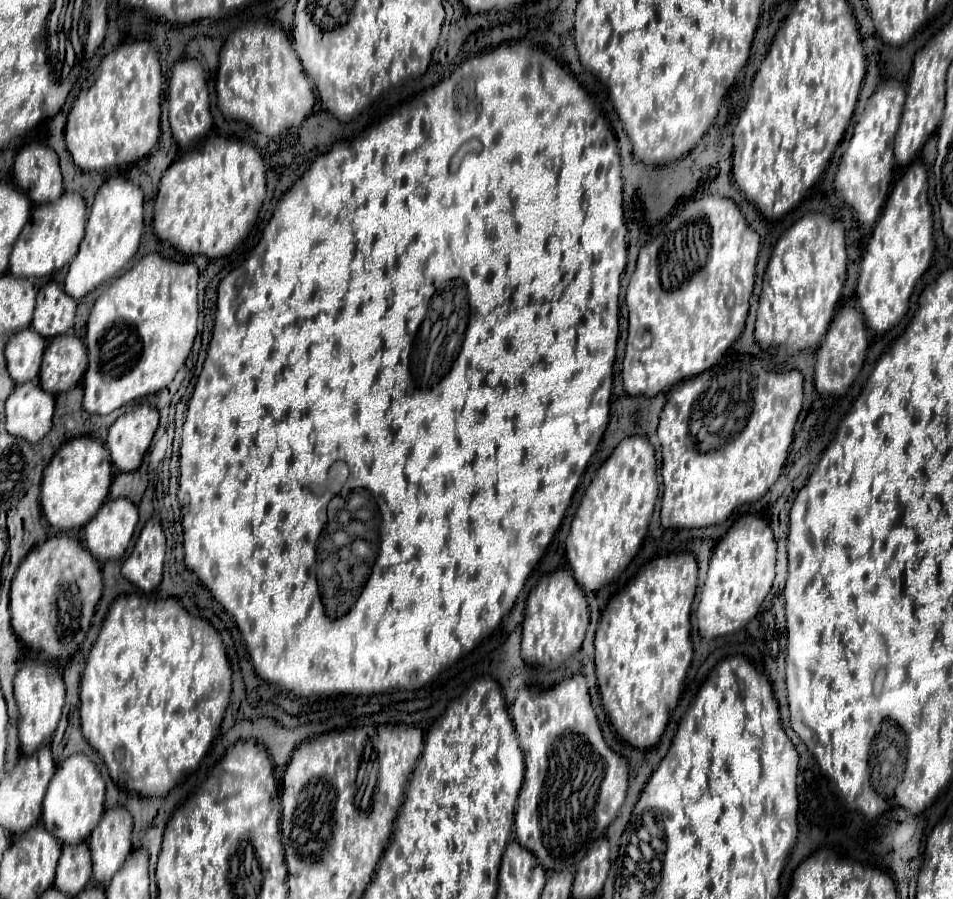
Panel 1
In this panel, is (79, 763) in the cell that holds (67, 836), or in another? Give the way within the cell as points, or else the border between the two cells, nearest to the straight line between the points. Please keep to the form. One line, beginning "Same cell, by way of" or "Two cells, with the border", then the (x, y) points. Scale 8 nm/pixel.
Same cell, by way of (72, 769)

